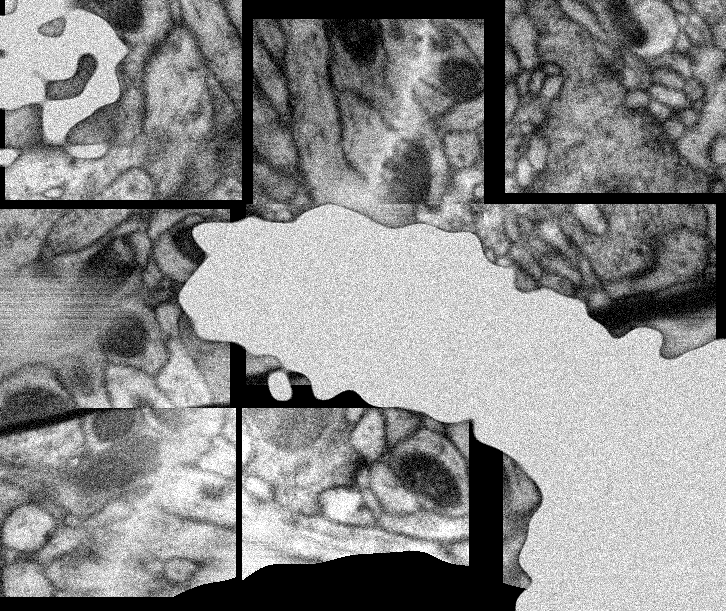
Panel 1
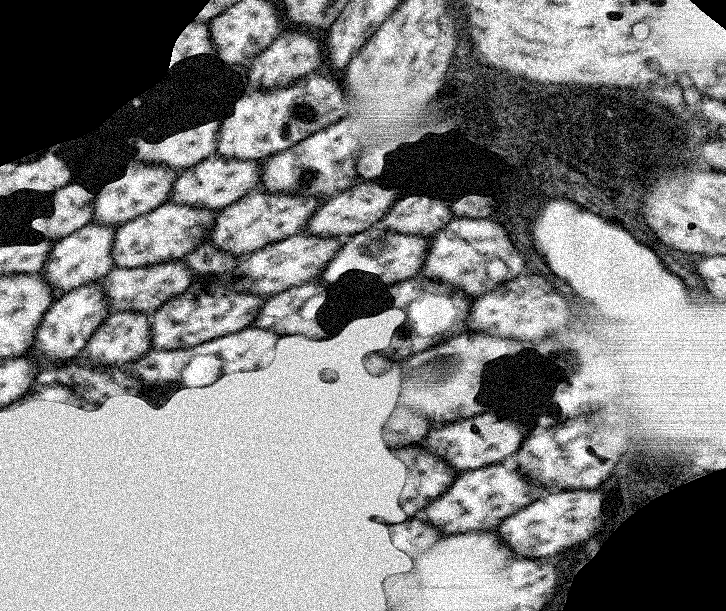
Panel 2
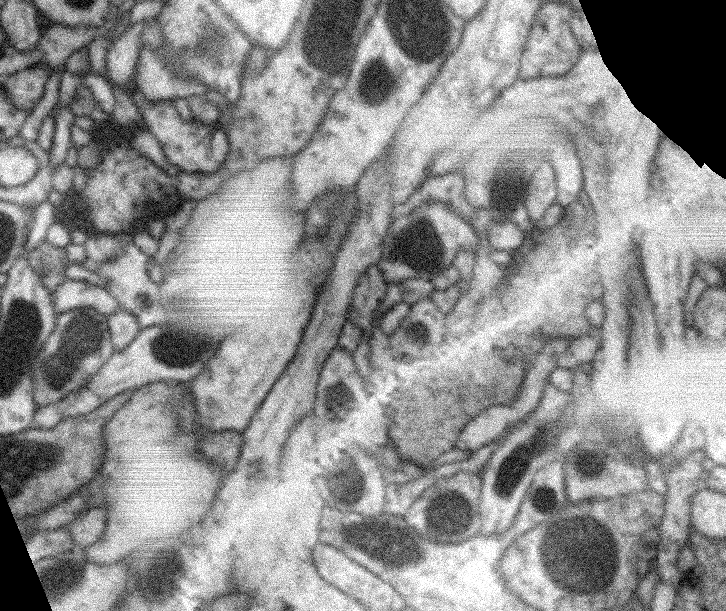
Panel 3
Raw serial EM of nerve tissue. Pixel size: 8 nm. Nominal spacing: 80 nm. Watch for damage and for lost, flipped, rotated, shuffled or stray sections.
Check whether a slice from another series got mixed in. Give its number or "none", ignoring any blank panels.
2

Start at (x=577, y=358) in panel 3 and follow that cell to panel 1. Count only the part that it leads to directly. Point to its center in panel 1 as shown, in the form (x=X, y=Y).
(x=224, y=458)

